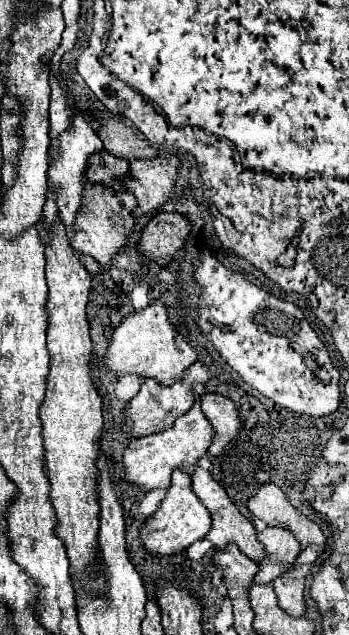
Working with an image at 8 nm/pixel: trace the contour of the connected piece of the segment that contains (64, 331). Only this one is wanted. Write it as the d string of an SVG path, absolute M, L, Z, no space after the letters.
M59 221L55 241L47 245L47 287L49 287L49 327L47 349L51 353L51 373L47 377L47 397L39 411L43 423L43 445L47 477L51 483L51 503L57 513L57 537L63 539L71 573L87 569L95 557L97 545L97 439L101 435L101 397L91 379L91 337L85 307L91 291L91 277L77 259L77 253L67 245L65 229Z

